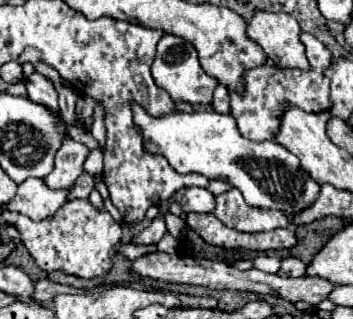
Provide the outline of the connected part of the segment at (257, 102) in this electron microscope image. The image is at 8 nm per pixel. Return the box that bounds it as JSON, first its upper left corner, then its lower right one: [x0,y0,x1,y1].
[231,32,331,140]

